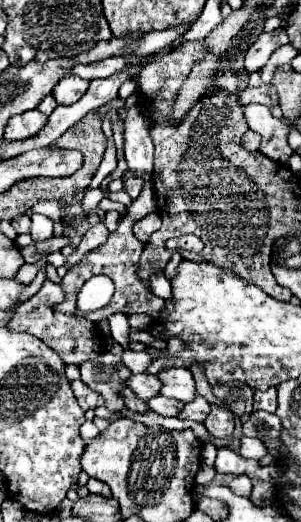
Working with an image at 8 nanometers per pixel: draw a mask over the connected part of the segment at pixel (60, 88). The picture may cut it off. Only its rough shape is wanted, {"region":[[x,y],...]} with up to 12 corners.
{"region":[[72,75],[56,85],[58,105],[72,105],[86,93],[88,81]]}

